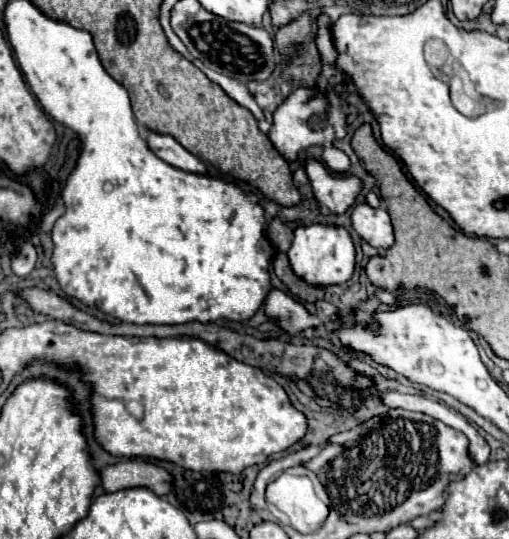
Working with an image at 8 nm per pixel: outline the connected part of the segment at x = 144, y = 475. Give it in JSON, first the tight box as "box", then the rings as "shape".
{"box":[98,461,172,497],"shape":[[[120,461],[100,469],[98,475],[106,493],[146,487],[158,497],[164,497],[164,493],[172,489],[172,475],[166,469],[148,461]]]}

